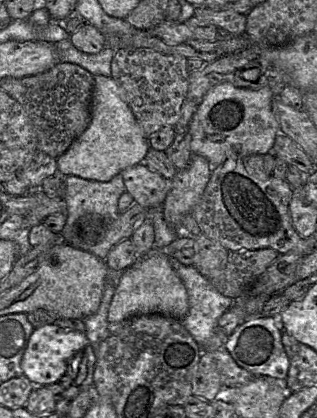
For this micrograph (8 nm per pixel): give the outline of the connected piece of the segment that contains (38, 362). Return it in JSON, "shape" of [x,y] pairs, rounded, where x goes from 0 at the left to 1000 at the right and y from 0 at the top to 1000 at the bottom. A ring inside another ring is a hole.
{"shape":[[[148,775],[114,785],[95,804],[85,833],[66,859],[73,897],[110,923],[177,916],[211,890],[215,859],[259,842],[274,825],[281,825],[281,813],[262,794],[174,775]]]}

